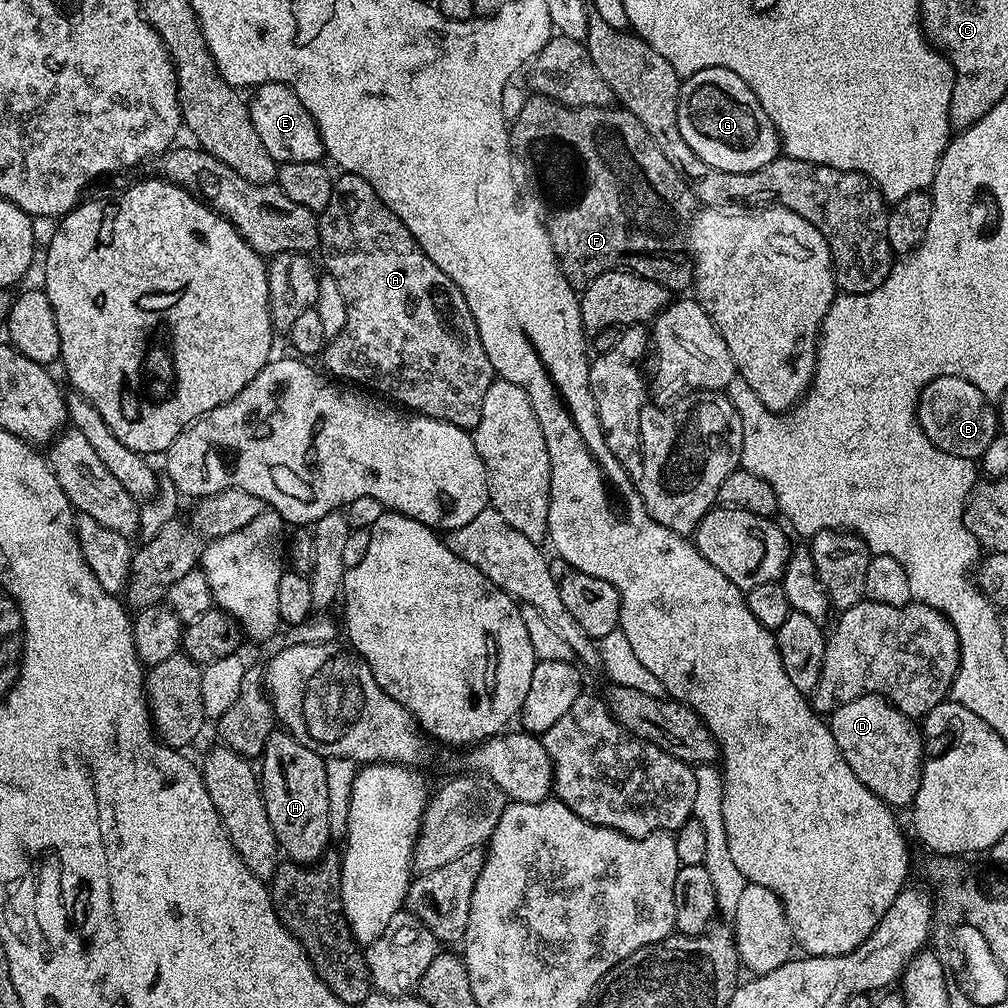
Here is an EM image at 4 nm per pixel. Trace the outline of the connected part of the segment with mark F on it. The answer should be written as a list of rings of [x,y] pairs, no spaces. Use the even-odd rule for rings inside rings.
[[[532,94],[525,99],[522,114],[518,114],[518,118],[511,125],[510,136],[514,141],[514,152],[519,163],[521,160],[532,171],[533,178],[544,187],[544,196],[548,199],[548,216],[546,215],[548,237],[552,243],[556,261],[560,263],[560,269],[573,288],[582,290],[587,284],[594,282],[594,278],[598,278],[602,274],[627,268],[636,271],[642,278],[650,278],[654,282],[658,282],[672,294],[684,294],[687,293],[684,292],[687,288],[689,291],[693,287],[694,264],[686,249],[688,248],[688,230],[693,216],[698,211],[698,201],[688,183],[682,178],[682,174],[678,174],[674,170],[674,166],[670,166],[668,159],[662,155],[662,150],[658,150],[658,146],[654,146],[654,138],[650,138],[650,134],[646,134],[646,126],[642,126],[642,122],[638,122],[638,118],[634,118],[634,114],[630,114],[622,106],[571,108],[565,104],[559,104],[548,96]]]

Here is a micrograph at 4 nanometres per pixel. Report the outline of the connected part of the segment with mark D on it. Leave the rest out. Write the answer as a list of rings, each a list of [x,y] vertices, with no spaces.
[[[863,696],[837,704],[830,714],[830,727],[842,758],[878,799],[896,810],[913,803],[922,767],[922,732],[913,717],[902,714],[882,696]]]

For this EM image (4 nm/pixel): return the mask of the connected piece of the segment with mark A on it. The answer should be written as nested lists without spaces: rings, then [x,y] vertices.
[[[349,172],[337,175],[330,202],[318,219],[319,255],[324,255],[327,275],[336,280],[346,302],[346,324],[337,336],[329,339],[322,353],[322,361],[333,372],[331,375],[363,386],[413,413],[475,430],[478,418],[482,418],[482,398],[490,390],[494,373],[462,290],[434,266],[398,214],[385,206],[370,182],[361,176]]]

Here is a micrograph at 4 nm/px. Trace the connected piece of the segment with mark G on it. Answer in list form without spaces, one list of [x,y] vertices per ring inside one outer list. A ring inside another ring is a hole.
[[[725,68],[698,70],[681,83],[678,94],[678,130],[686,138],[690,150],[706,162],[727,172],[753,172],[781,155],[780,134],[770,122],[762,102],[754,98],[754,90]]]

